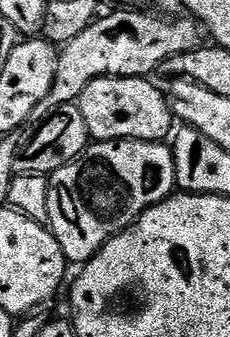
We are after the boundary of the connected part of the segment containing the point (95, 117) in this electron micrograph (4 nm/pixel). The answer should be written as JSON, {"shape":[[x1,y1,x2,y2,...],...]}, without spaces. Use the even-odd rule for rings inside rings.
{"shape":[[101,76,82,92,80,107,91,137,99,140,165,141,176,124,167,93,140,76]]}

